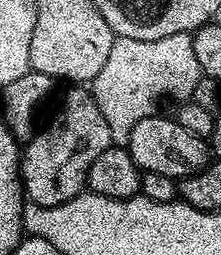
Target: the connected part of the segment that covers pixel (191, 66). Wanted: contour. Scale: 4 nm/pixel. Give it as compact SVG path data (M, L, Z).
M191 34L165 36L161 40L116 37L101 72L91 79L89 89L97 108L101 108L101 116L105 116L105 124L109 124L112 143L125 144L133 128L137 128L141 120L156 117L166 102L182 104L188 101L200 77Z

